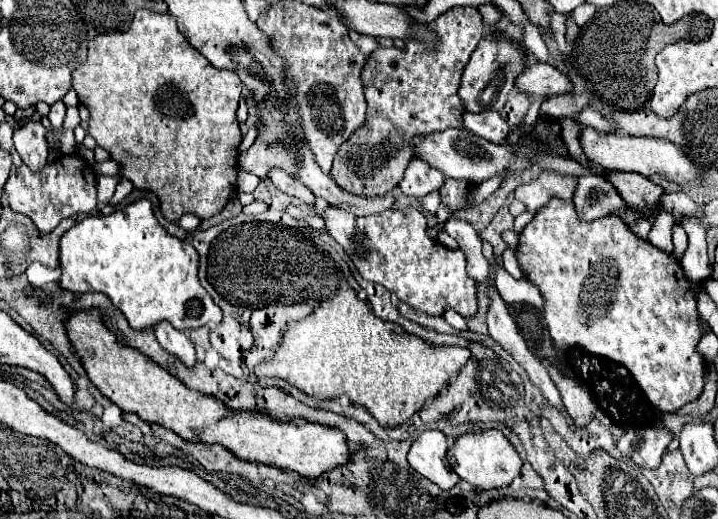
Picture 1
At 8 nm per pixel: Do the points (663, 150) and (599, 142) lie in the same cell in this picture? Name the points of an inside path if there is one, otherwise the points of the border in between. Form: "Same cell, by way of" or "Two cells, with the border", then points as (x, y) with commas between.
Same cell, by way of (617, 153)

